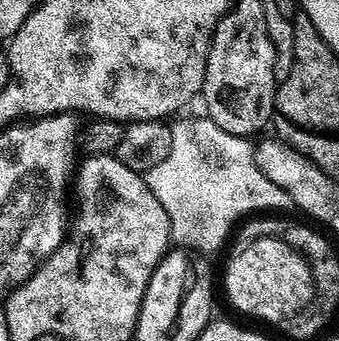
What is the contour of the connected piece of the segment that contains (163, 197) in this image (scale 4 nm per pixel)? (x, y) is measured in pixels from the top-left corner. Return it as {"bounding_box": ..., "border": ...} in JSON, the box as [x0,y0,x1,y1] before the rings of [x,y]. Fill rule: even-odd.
{"bounding_box":[146,116,292,255],"border":[[[207,116],[201,118],[184,118],[181,122],[171,123],[172,139],[170,152],[156,166],[146,171],[146,181],[149,188],[158,196],[162,208],[166,208],[168,219],[172,225],[172,238],[181,247],[190,247],[197,255],[212,254],[228,238],[232,225],[243,214],[252,214],[255,210],[280,210],[292,206],[290,196],[267,178],[258,168],[256,151],[248,138],[226,132],[214,124]]]}

